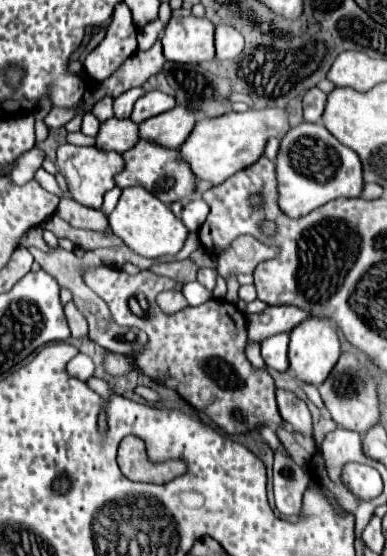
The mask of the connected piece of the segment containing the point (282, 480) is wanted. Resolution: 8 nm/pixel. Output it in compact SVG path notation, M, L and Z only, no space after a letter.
M277 452L273 464L273 492L275 506L283 516L301 514L301 496L309 486L307 472L297 466L287 454Z

